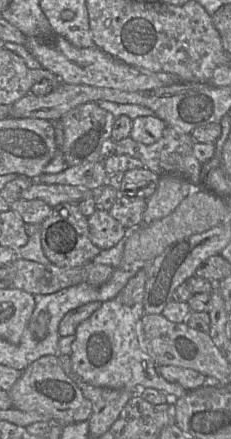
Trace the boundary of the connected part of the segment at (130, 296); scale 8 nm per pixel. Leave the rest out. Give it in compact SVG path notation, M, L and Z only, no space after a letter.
M146 269L138 270L113 299L104 301L98 310L77 327L70 356L72 366L84 381L94 386L125 389L133 393L154 388L170 399L178 399L188 391L158 373L159 366L146 351L141 339L140 321L145 314L146 280Z

